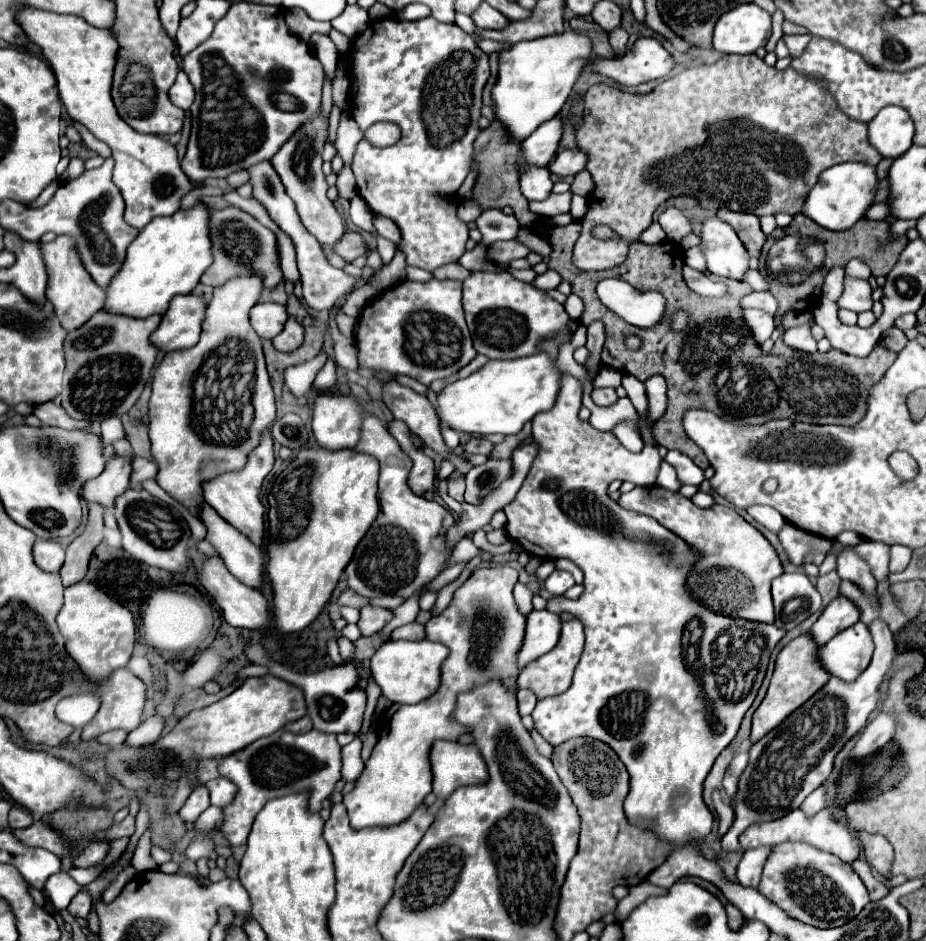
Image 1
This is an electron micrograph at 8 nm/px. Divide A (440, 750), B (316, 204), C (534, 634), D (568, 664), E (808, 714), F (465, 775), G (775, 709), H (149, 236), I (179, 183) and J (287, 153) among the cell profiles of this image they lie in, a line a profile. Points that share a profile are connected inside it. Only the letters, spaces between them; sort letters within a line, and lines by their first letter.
A F
B J
C
D
E
G
H
I

